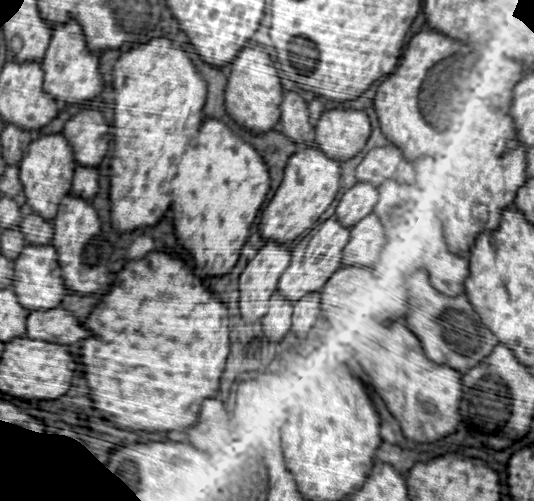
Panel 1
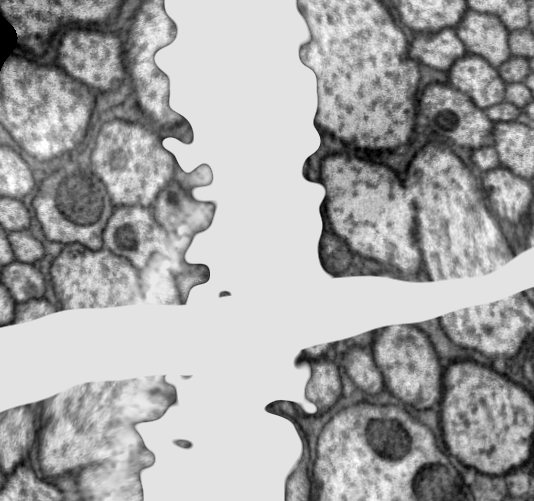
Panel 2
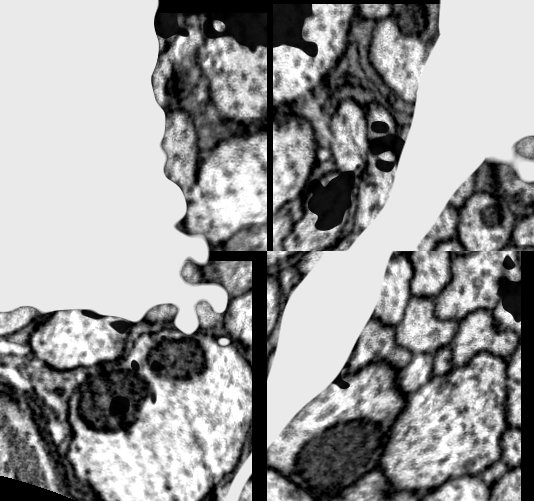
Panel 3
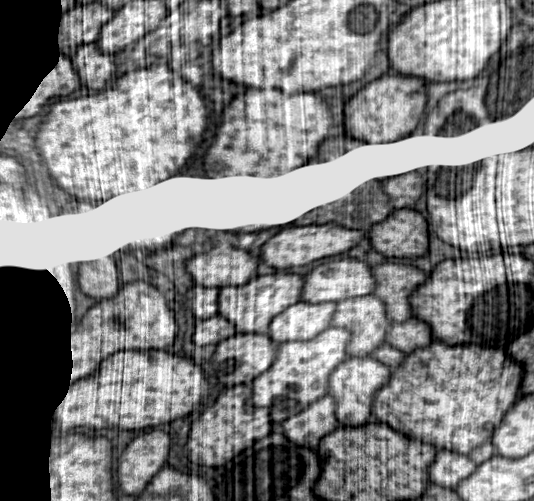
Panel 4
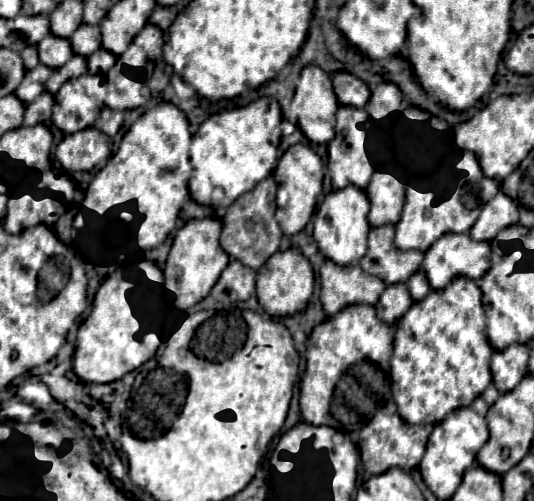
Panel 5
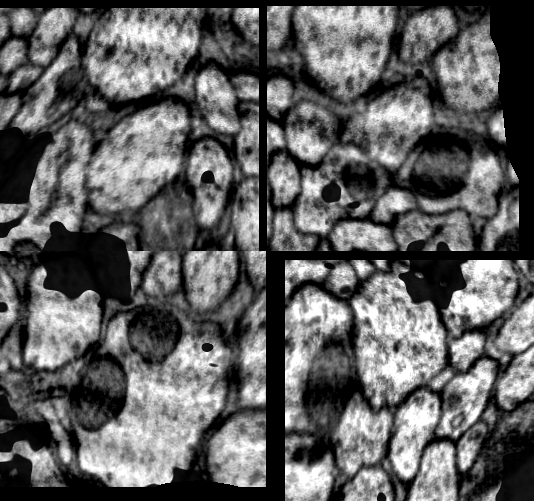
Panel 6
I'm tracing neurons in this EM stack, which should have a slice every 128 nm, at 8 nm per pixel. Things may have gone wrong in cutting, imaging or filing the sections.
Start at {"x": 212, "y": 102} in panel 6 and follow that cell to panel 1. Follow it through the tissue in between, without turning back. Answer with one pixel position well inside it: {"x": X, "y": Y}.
{"x": 260, "y": 280}

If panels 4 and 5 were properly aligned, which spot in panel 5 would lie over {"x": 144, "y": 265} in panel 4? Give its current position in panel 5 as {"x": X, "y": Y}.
{"x": 321, "y": 28}

